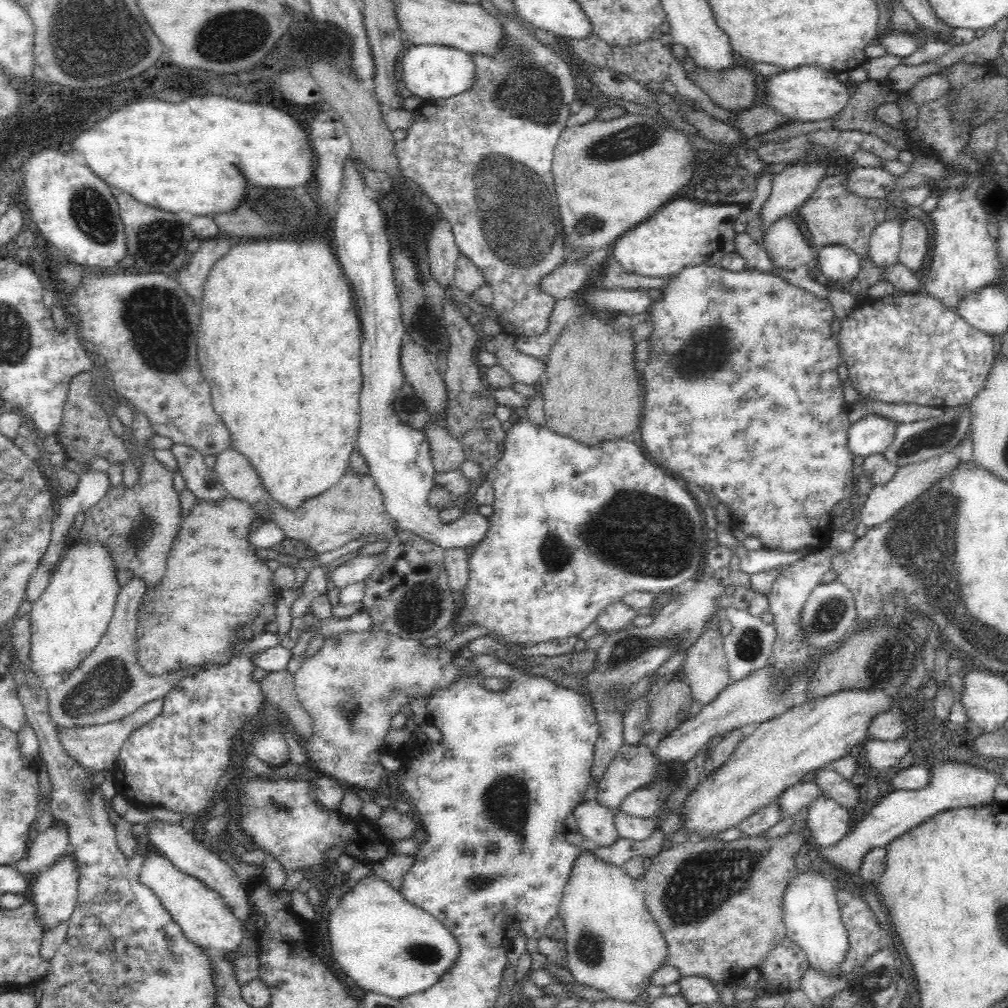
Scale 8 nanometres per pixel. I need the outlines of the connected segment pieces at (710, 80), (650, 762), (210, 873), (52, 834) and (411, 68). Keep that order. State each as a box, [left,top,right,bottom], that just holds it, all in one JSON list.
[[686,66,756,111],[597,743,656,809],[145,818,252,923],[17,822,69,881],[402,44,474,99]]

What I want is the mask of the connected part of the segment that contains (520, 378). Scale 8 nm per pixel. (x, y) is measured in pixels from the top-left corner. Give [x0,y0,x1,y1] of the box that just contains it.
[481,333,547,385]

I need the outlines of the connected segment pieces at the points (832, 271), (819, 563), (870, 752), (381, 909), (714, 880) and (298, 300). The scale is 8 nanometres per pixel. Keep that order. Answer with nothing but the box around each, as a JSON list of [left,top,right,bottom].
[[818,244,861,287],[766,546,832,677],[863,737,910,770],[327,873,459,999],[641,827,807,986],[197,236,363,508]]

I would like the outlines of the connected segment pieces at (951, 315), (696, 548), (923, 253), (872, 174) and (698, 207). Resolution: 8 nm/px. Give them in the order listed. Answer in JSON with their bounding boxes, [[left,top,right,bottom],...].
[[835,291,994,408],[451,414,710,651],[898,216,928,272],[847,166,895,200],[609,200,742,278]]

